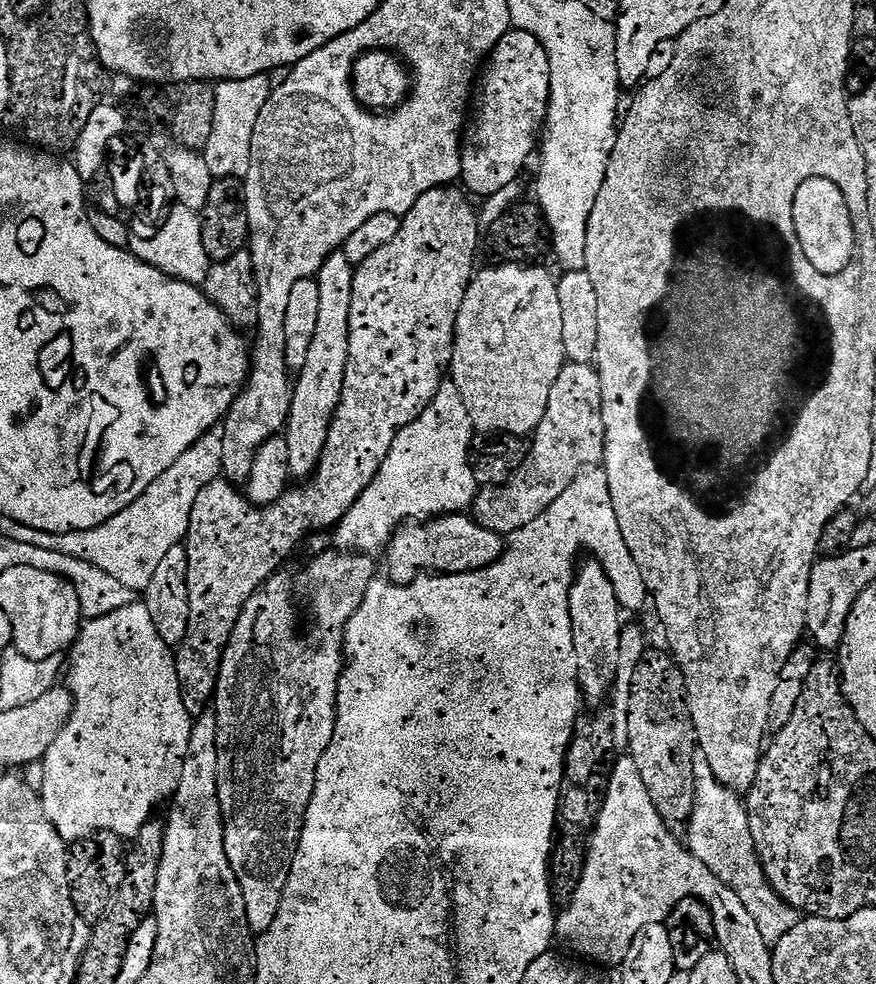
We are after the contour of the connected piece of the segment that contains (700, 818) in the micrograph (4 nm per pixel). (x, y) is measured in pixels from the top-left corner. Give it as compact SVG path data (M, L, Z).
M700 778L696 782L696 805L686 829L688 851L694 853L723 884L730 886L738 898L742 898L742 906L754 914L754 922L758 922L766 934L771 933L771 928L777 928L780 936L790 934L790 930L800 924L801 913L784 903L784 899L772 889L756 847L754 821L748 816L745 801L722 781L707 779Z

